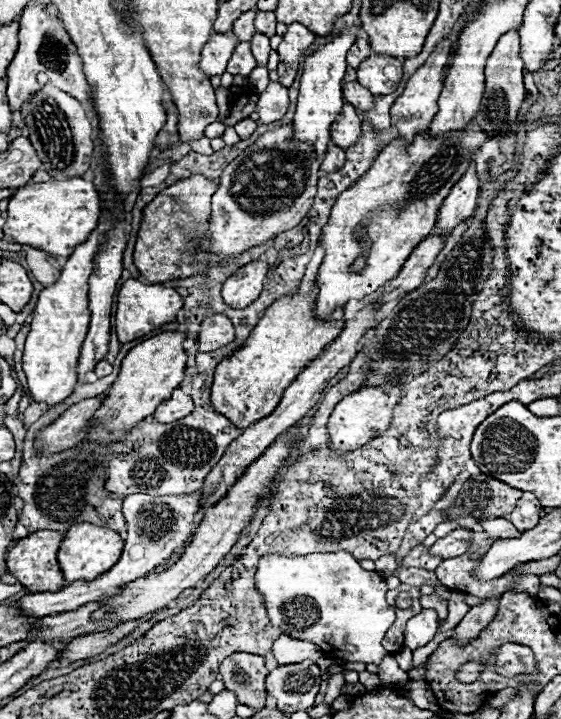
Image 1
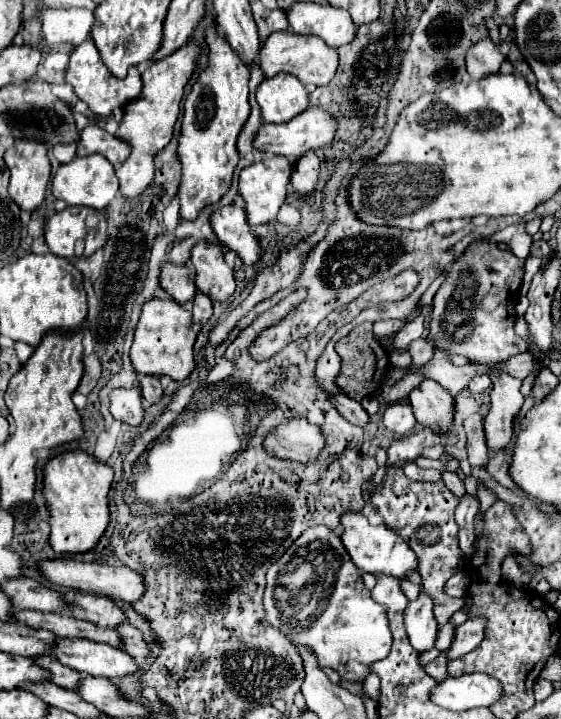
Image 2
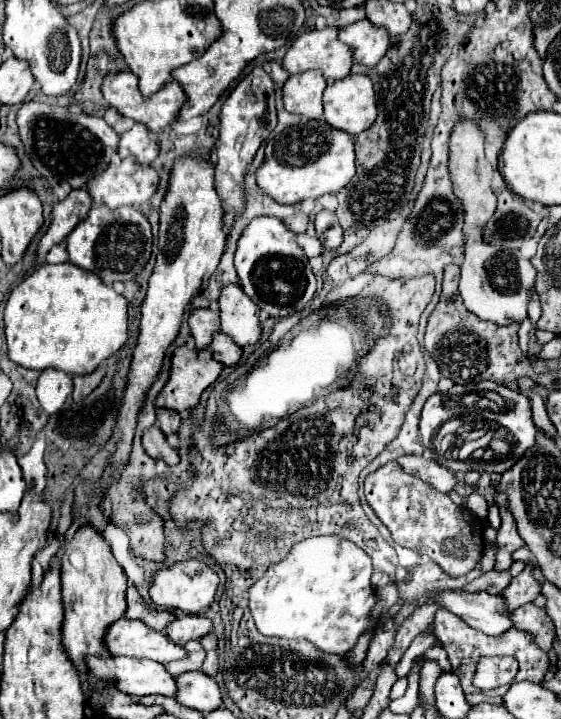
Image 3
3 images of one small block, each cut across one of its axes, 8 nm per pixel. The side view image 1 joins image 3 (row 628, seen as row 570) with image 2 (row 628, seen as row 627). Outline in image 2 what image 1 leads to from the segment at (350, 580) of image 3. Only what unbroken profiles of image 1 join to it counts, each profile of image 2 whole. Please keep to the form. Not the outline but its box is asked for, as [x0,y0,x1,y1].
[266,526,392,682]

